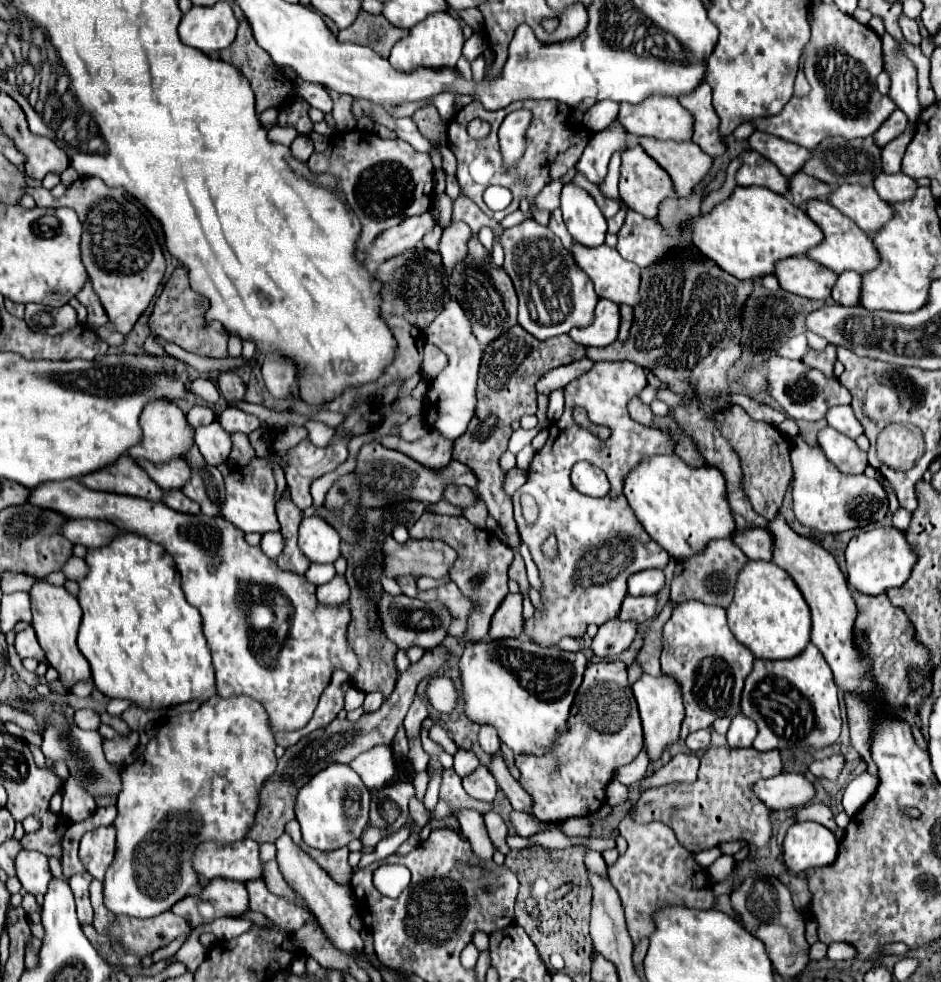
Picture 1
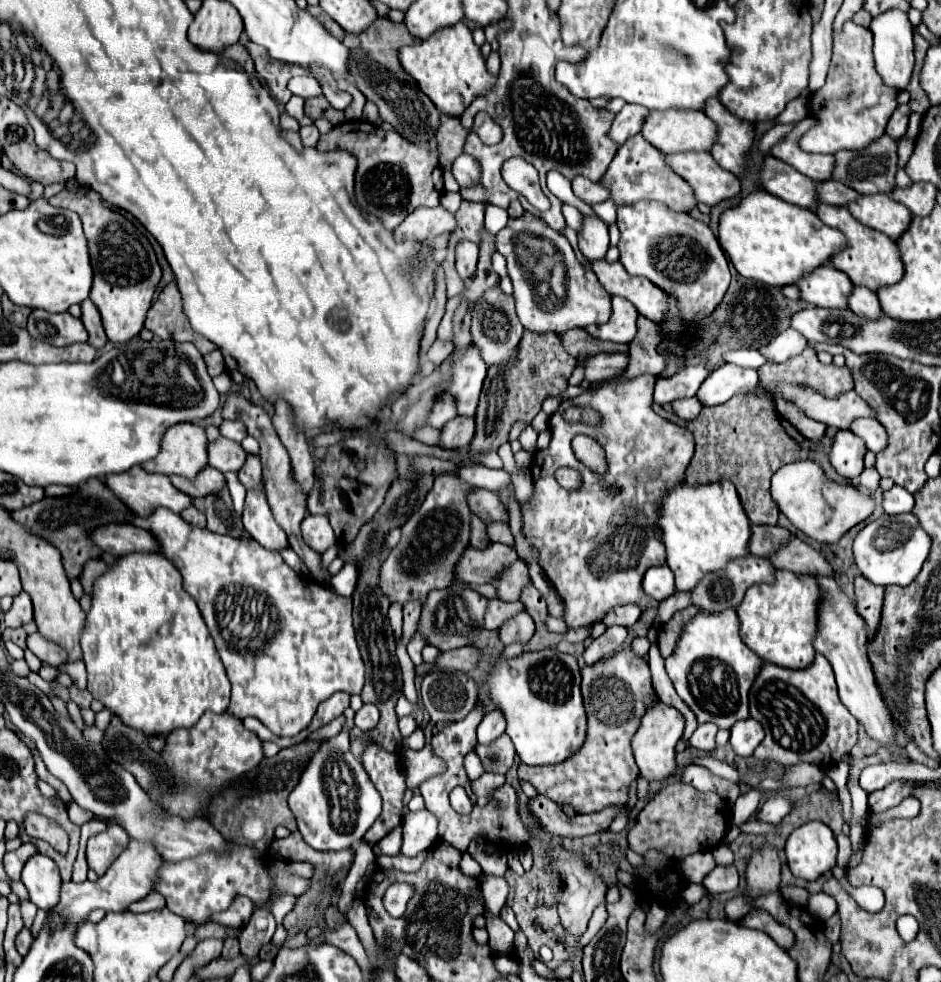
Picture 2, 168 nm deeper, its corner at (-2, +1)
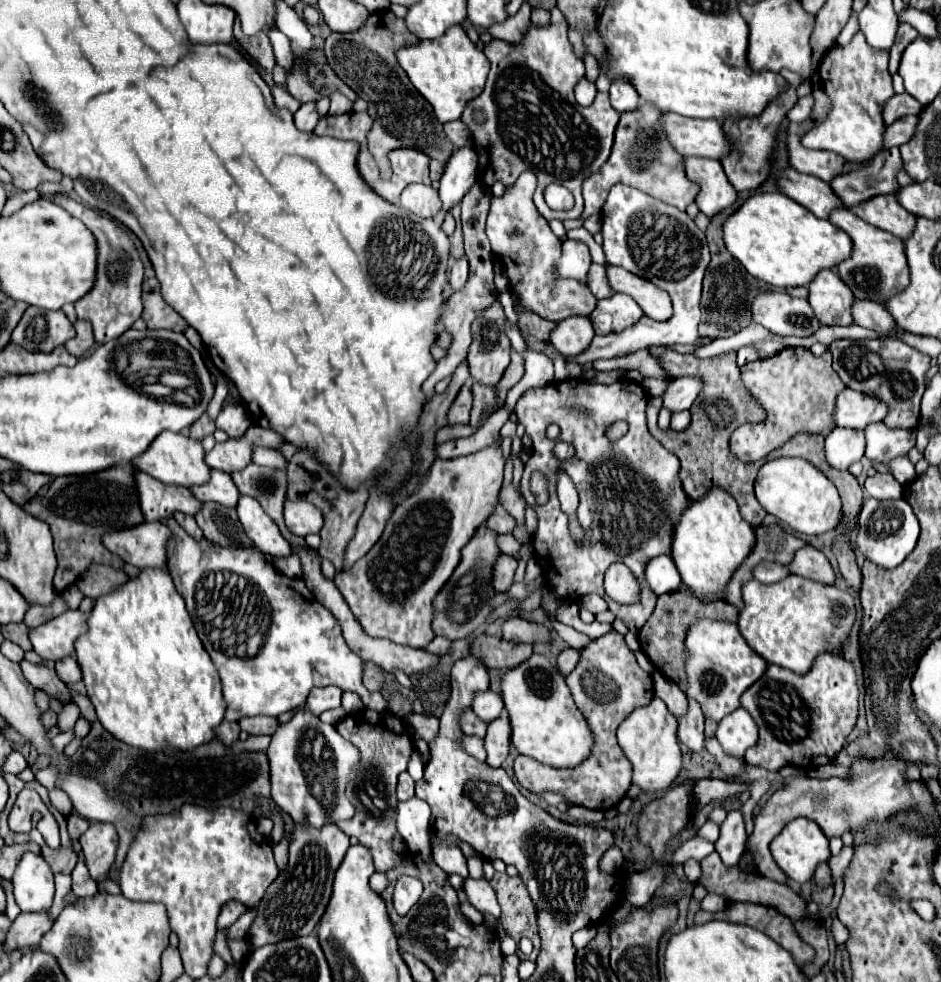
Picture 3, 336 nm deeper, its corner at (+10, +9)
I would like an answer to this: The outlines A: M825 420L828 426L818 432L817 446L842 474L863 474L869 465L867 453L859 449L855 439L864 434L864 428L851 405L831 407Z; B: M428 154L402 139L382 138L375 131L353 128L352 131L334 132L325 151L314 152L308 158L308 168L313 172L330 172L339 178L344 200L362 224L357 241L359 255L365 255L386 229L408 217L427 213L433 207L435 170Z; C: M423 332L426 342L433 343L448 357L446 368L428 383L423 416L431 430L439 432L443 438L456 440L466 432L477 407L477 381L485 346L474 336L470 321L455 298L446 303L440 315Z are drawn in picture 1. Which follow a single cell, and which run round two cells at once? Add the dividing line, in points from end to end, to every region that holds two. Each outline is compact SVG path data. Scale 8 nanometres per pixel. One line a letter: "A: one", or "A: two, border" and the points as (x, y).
A: two, border (828, 426), (839, 430), (854, 440)
B: one
C: one

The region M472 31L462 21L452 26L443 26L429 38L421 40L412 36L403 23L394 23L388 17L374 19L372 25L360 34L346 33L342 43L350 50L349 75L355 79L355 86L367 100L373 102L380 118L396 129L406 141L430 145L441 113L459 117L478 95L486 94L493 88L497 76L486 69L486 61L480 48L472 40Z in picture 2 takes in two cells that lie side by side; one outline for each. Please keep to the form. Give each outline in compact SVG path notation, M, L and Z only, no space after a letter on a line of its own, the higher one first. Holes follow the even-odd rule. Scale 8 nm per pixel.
M388 17L374 19L372 25L360 34L346 33L342 43L350 50L349 75L355 79L355 86L367 100L373 102L380 118L396 129L406 141L430 145L440 118L440 110L423 94L416 80L408 75L398 60L401 46L419 43L421 39L412 36L403 23L394 23Z
M461 21L439 28L419 43L398 49L402 68L416 80L423 94L430 98L441 113L461 116L474 98L489 92L496 82L497 76L491 75L486 69L485 58L472 36L472 31Z

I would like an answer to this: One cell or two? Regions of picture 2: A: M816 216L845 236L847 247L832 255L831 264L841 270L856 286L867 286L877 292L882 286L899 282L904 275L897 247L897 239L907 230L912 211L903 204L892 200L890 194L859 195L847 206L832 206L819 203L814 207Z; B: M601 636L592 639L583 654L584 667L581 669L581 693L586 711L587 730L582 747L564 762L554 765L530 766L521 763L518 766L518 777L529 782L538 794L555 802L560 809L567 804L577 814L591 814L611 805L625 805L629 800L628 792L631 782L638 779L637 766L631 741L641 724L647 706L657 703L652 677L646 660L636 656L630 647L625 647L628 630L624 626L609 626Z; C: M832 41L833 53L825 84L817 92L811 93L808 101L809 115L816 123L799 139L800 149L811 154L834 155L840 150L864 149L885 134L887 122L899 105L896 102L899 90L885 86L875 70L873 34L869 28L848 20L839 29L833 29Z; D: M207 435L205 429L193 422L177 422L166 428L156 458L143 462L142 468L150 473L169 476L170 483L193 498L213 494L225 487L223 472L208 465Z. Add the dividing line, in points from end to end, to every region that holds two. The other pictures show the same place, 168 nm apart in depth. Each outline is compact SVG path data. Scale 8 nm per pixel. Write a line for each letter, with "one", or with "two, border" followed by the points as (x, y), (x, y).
A: two, border (845, 206), (848, 212), (859, 221), (883, 232), (896, 241)
B: two, border (625, 647), (609, 657), (604, 657), (590, 665), (584, 665)
C: one
D: two, border (207, 465), (191, 478), (174, 473), (168, 475)

